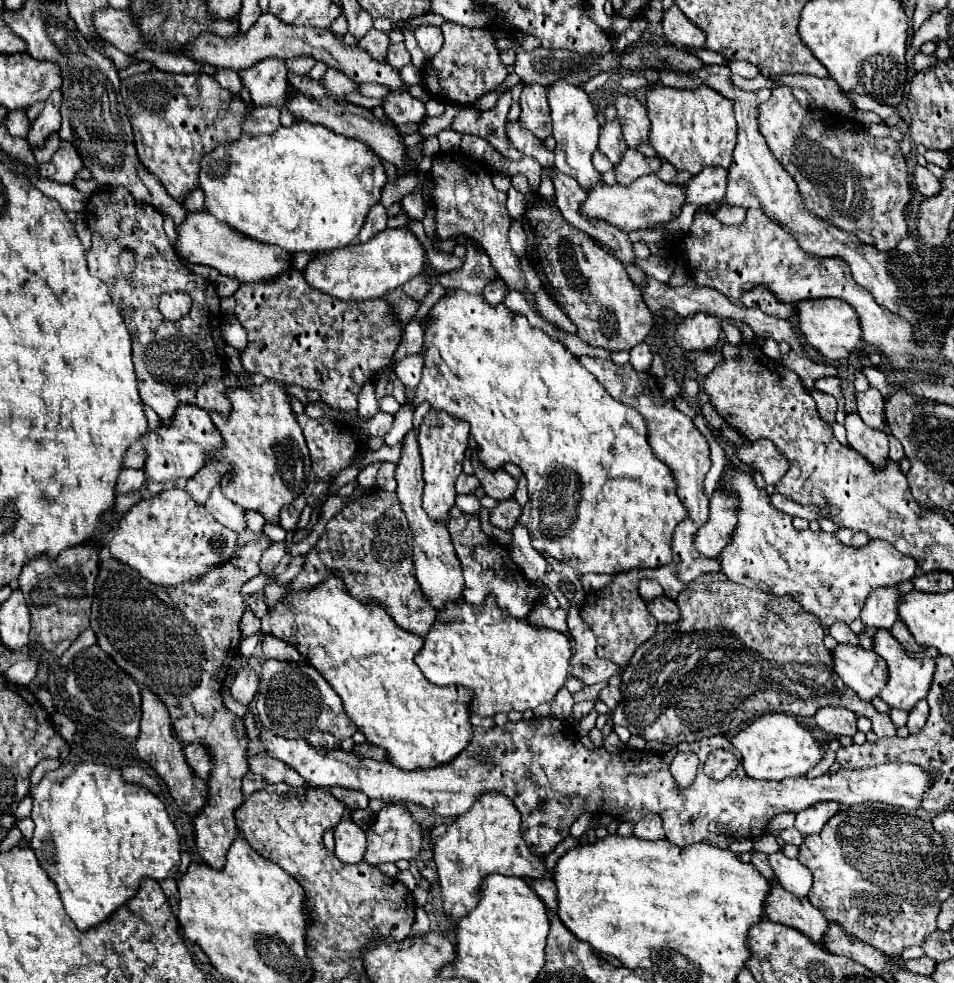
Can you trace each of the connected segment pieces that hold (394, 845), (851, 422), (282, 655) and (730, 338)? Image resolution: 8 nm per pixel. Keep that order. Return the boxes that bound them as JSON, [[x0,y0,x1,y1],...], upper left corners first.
[[364,804,428,866],[844,412,888,464],[260,634,304,662],[721,320,742,346]]

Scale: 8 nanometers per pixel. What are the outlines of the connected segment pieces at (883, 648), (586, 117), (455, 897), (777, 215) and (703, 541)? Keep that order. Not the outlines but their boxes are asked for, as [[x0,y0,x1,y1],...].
[[874,628,936,712],[548,82,602,192],[434,792,544,922],[660,66,930,316],[694,488,736,558]]

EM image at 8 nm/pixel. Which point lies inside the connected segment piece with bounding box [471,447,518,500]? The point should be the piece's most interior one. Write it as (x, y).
(499, 484)

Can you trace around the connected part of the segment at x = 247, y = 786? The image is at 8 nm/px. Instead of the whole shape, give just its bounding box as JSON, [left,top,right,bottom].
[242,772,266,796]

